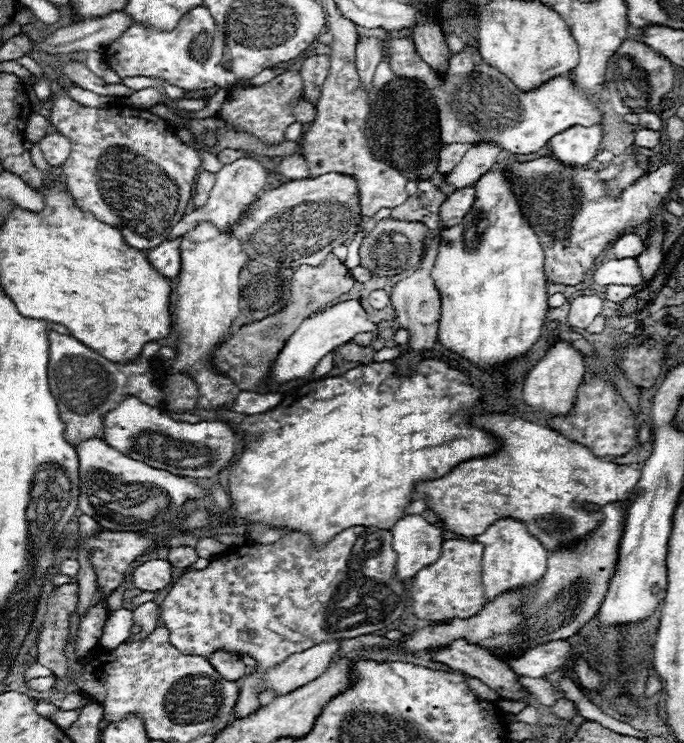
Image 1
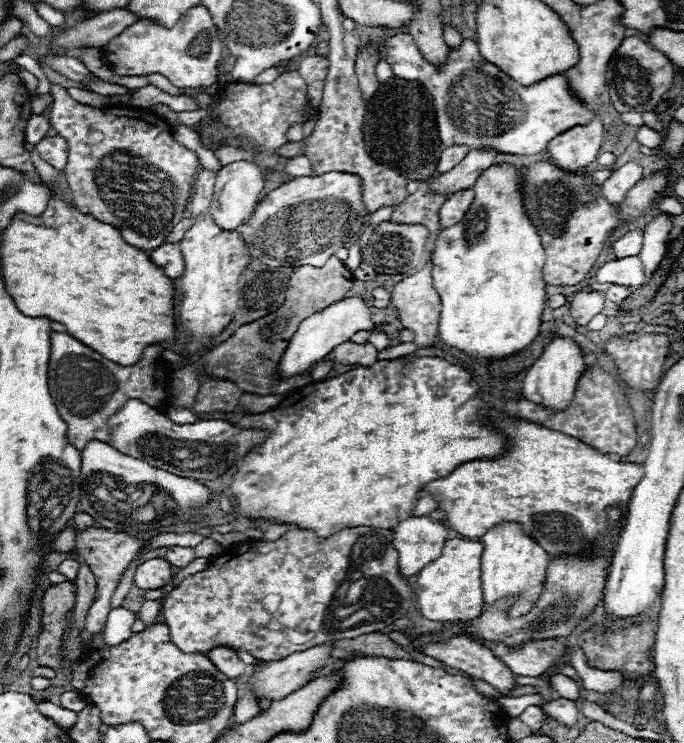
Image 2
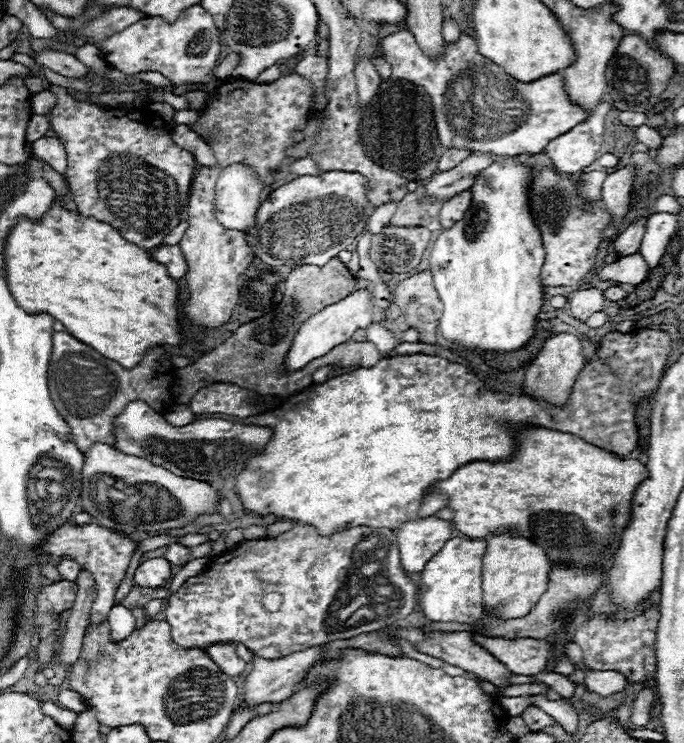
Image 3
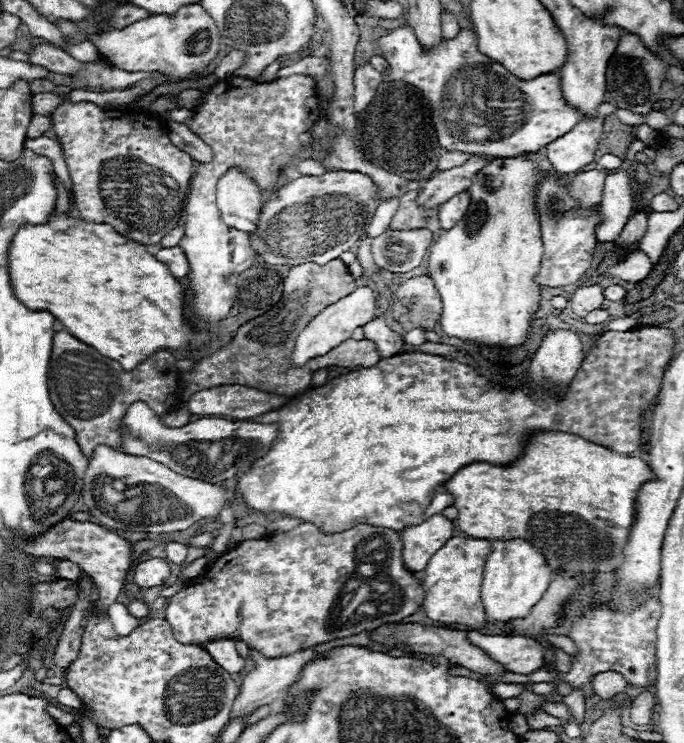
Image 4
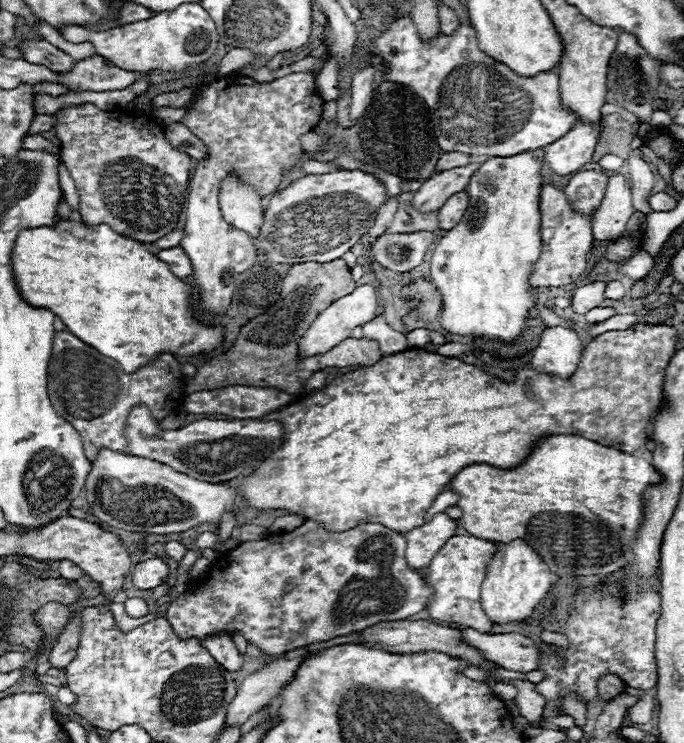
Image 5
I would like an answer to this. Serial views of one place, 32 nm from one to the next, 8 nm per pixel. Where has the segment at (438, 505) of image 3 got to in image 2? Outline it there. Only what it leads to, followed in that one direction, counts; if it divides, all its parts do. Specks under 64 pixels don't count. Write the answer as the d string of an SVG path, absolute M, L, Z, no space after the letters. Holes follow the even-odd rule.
M424 494L420 500L418 500L418 506L416 506L416 514L418 516L428 516L430 512L434 512L438 508L438 502L434 500L434 496L430 496L430 494Z

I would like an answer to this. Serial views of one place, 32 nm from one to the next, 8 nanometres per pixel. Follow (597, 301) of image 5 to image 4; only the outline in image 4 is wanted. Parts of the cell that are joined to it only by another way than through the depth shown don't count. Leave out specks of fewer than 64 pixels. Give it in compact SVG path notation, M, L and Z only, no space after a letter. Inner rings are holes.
M602 284L576 288L570 296L570 308L576 316L586 316L588 312L604 306L604 288Z

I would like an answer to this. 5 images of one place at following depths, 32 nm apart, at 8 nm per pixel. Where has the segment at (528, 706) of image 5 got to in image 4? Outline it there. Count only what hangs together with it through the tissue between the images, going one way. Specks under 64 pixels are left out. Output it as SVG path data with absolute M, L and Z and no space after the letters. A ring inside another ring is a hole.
M524 690L518 698L522 700L522 704L520 704L520 714L524 714L524 716L532 714L534 710L540 710L540 704L542 704L542 700L544 700L542 696L534 694L532 690Z

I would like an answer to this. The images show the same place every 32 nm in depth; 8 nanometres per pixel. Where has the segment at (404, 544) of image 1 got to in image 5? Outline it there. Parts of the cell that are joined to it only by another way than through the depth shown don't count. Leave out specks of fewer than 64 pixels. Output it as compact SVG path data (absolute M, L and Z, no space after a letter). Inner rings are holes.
M440 512L428 524L406 532L406 562L410 562L410 566L416 570L426 568L436 552L446 544L446 540L456 534L456 528L458 522Z

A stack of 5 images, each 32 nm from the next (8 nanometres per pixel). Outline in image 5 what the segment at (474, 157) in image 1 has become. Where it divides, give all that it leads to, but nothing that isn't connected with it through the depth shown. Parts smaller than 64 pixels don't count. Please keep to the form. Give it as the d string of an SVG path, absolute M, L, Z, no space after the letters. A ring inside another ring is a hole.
M472 162L468 166L462 168L452 168L452 170L444 170L444 172L436 172L432 178L428 178L422 188L414 194L412 204L418 212L426 214L426 212L436 212L442 202L446 202L446 198L450 198L450 194L464 190L470 182L470 176L474 174L474 170L480 164Z

